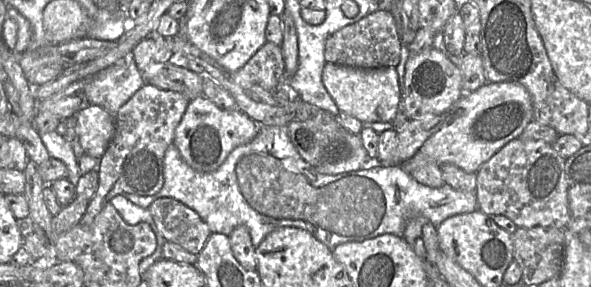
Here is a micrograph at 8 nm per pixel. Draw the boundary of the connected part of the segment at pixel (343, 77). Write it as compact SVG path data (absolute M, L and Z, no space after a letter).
M326 62L322 82L341 113L366 122L393 122L399 111L401 89L395 67L360 69Z

